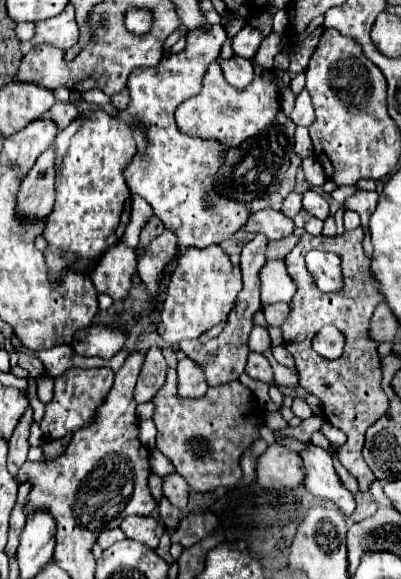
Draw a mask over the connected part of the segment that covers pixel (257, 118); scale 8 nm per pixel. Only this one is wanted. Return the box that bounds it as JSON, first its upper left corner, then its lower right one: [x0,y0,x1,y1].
[176,61,280,147]

